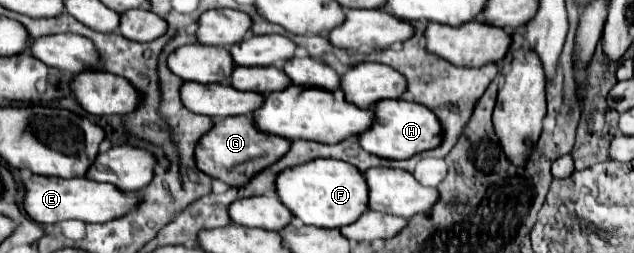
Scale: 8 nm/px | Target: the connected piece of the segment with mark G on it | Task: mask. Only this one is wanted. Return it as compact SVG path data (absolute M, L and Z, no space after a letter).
M238 115L238 117L226 117L214 123L214 127L200 139L196 147L196 165L206 175L216 177L230 187L244 187L254 175L282 159L292 147L292 141L264 133L254 127L254 119L250 115Z

